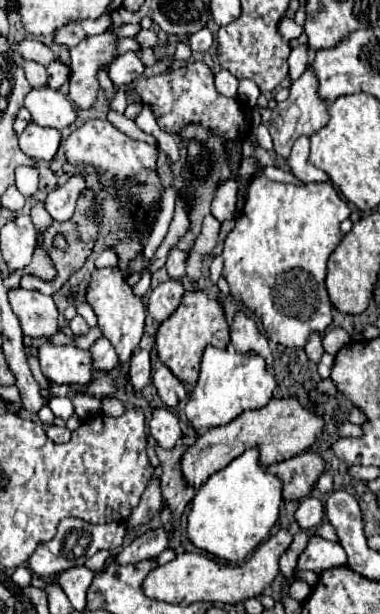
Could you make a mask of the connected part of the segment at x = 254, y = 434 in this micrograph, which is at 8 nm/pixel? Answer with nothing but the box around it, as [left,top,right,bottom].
[182,397,324,487]

